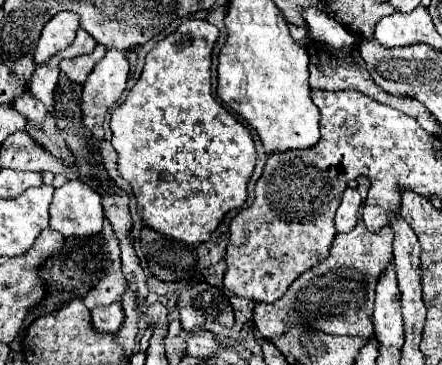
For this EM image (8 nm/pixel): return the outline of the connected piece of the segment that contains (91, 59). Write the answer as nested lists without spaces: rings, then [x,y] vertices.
[[[97,44],[95,52],[91,52],[91,54],[83,54],[83,56],[77,56],[73,60],[61,60],[61,70],[69,78],[77,78],[77,82],[83,84],[87,74],[91,72],[91,68],[105,56],[105,52],[107,52],[107,48],[103,44]]]

